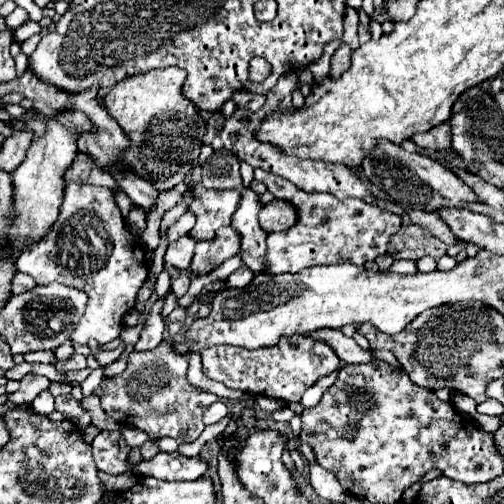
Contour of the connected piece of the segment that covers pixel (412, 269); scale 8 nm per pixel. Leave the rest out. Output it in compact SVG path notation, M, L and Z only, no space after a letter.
M395 260L387 271L398 274L415 274L418 272L414 260Z

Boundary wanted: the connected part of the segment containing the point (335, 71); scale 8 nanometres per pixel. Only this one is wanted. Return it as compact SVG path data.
M342 44L336 52L334 52L334 56L332 56L332 74L330 74L330 78L340 78L340 74L348 68L348 64L350 64L350 46L348 44Z

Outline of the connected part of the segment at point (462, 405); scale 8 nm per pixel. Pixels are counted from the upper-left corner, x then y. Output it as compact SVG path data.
M452 392L452 404L454 408L460 412L460 414L466 414L466 416L474 416L476 414L476 402L464 394L456 394Z

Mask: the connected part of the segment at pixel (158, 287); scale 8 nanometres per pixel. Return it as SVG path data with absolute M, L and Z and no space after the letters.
M162 270L162 274L158 276L158 280L156 280L156 284L154 284L154 292L162 298L168 290L170 290L170 276L168 276L166 270Z

